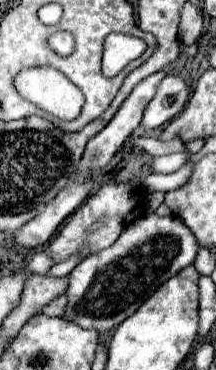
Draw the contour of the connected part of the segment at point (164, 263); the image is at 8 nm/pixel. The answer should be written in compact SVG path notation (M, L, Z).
M144 212L124 228L110 248L90 254L70 272L70 288L66 292L68 310L64 318L82 328L96 328L100 334L110 332L134 314L142 300L154 294L160 284L190 266L198 248L198 240L180 218L160 218L154 212Z

